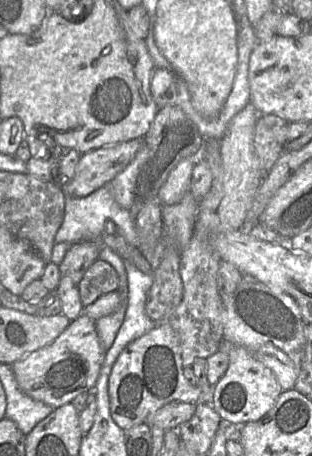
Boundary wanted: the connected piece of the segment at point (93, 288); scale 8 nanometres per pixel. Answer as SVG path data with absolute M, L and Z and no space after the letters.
M97 259L85 271L77 288L82 306L86 307L102 295L118 290L119 277L108 262Z

